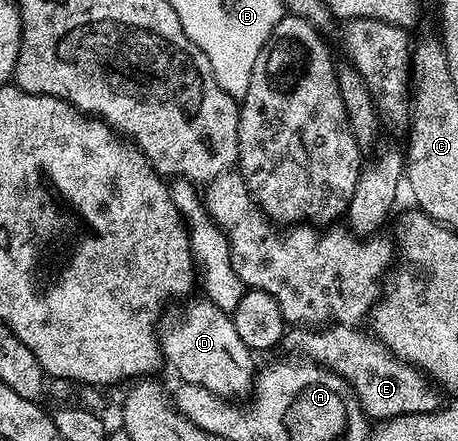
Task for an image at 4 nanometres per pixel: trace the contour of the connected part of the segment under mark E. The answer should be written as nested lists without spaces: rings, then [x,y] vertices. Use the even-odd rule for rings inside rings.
[[[334,325],[319,330],[312,345],[311,360],[339,373],[343,381],[352,386],[354,396],[369,418],[377,422],[391,417],[433,413],[441,408],[441,390],[432,378],[415,369],[410,363],[398,359],[382,342],[367,332],[356,333],[351,325]]]

